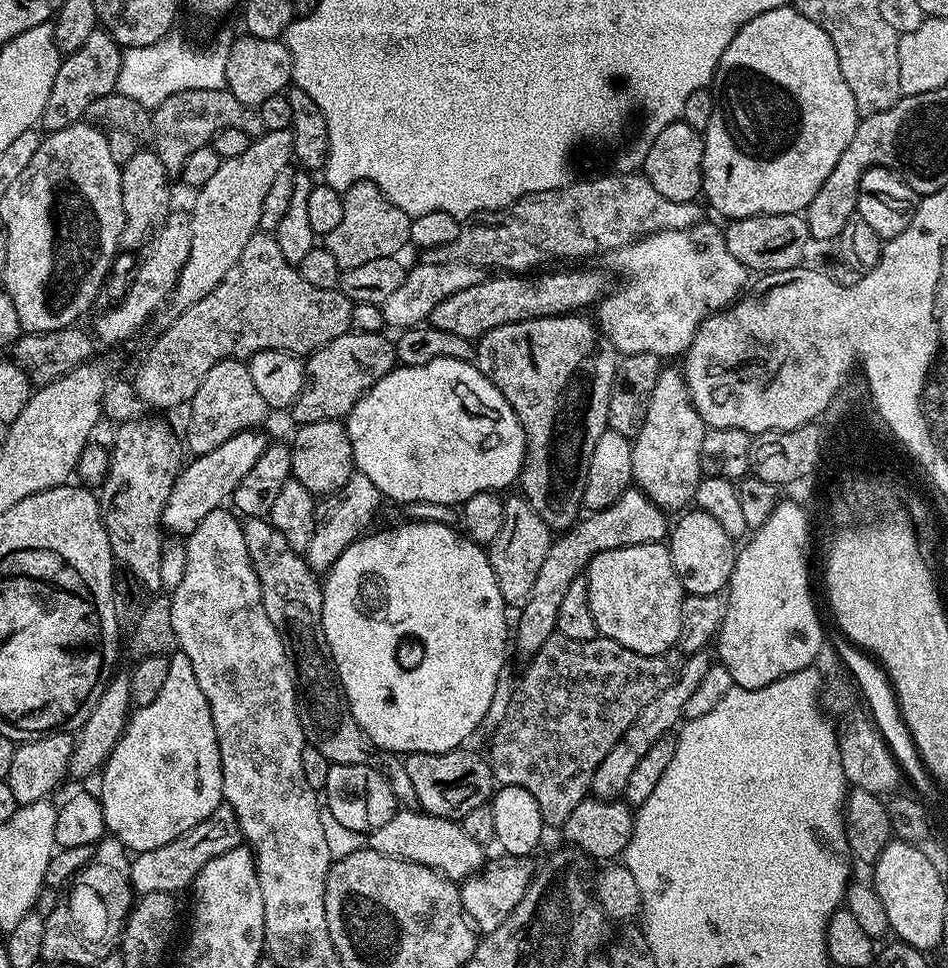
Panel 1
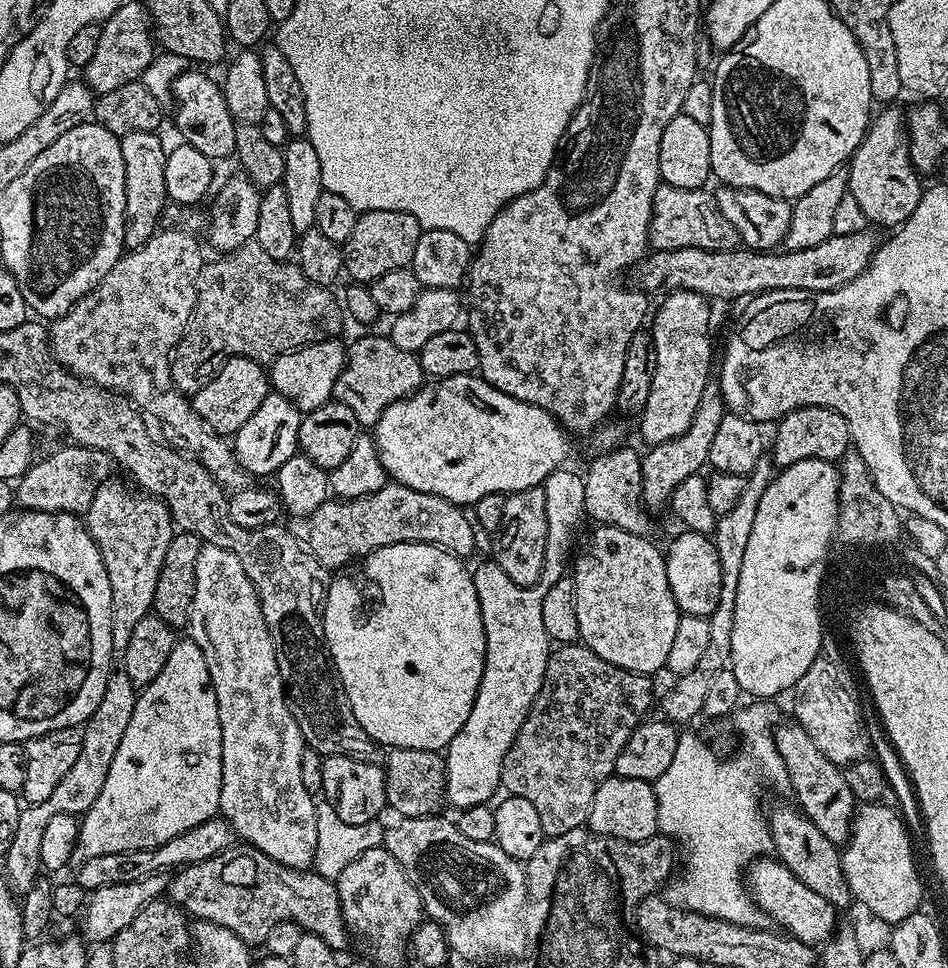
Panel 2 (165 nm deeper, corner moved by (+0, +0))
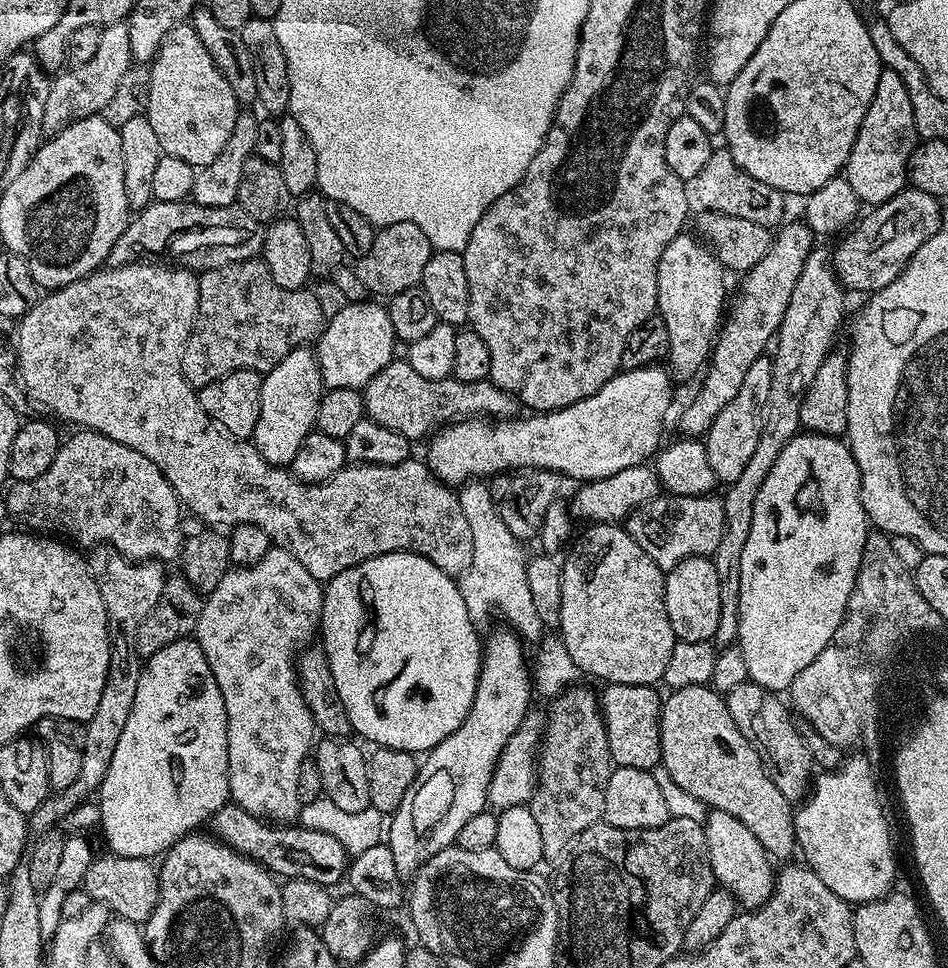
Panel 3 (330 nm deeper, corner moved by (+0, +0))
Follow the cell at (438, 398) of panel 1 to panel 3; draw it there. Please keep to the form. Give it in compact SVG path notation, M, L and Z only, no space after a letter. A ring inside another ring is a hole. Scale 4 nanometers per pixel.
M667 367L630 368L617 372L614 378L610 378L610 382L606 382L606 386L602 386L602 390L598 390L570 406L559 408L553 412L528 414L525 420L520 420L521 418L465 418L457 420L451 424L445 424L443 428L432 433L427 441L427 444L429 444L426 463L429 470L436 475L436 479L449 486L459 486L473 478L487 478L496 475L498 472L511 473L513 470L527 470L529 468L545 468L551 472L560 473L561 477L568 479L569 476L570 479L576 480L575 482L610 478L610 474L618 474L618 470L630 470L630 466L638 466L639 464L647 465L655 457L662 444L660 435L664 432L664 419L667 418L668 411L672 408L672 384L674 385L674 380Z

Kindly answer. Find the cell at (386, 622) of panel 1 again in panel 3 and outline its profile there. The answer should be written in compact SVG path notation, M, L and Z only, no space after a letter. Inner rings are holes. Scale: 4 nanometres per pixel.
M391 552L370 558L358 566L350 566L350 570L342 570L333 580L327 581L324 588L324 605L320 615L319 639L326 658L330 662L330 674L334 674L334 686L338 686L338 698L342 698L342 706L350 718L350 726L355 735L365 736L372 746L393 748L413 754L427 754L434 746L438 746L470 714L470 706L474 702L474 694L480 677L480 662L482 659L482 636L478 633L477 625L472 623L470 614L466 610L466 602L462 602L460 585L453 577L448 576L434 562L425 556L413 552Z

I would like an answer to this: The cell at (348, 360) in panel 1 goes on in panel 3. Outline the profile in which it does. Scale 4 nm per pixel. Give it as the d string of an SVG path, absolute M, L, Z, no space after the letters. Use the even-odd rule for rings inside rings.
M393 358L386 367L378 370L374 378L362 389L364 394L364 411L367 419L378 422L382 426L390 426L390 430L398 430L413 442L423 441L431 437L432 433L443 428L445 424L451 424L457 420L465 418L512 418L517 415L518 401L516 397L506 394L498 386L494 386L492 381L479 380L478 382L462 382L455 378L447 380L435 380L434 378L422 378L414 366L408 364L407 359Z

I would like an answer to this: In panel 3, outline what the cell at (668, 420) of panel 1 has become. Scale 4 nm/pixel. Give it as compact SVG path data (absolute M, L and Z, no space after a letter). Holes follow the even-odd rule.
M688 235L676 236L674 242L662 250L662 258L658 262L656 307L662 322L666 322L670 337L666 364L677 381L688 380L691 376L699 377L703 373L726 312L726 269L716 261L716 255L703 239Z

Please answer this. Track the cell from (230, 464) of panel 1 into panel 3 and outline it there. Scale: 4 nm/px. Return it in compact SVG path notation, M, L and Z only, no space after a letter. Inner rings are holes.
M311 347L296 348L278 366L263 373L262 406L258 410L258 426L254 426L250 442L266 458L266 462L281 466L291 465L298 446L306 442L306 434L316 428L320 397L326 389L316 364L316 354Z

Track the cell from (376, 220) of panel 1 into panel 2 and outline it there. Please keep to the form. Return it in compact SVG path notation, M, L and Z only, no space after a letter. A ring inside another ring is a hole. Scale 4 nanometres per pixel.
M370 210L359 213L354 222L354 231L342 246L344 272L352 275L353 281L371 285L373 280L382 278L382 274L390 274L390 270L409 267L421 231L414 214L406 214L398 210Z

